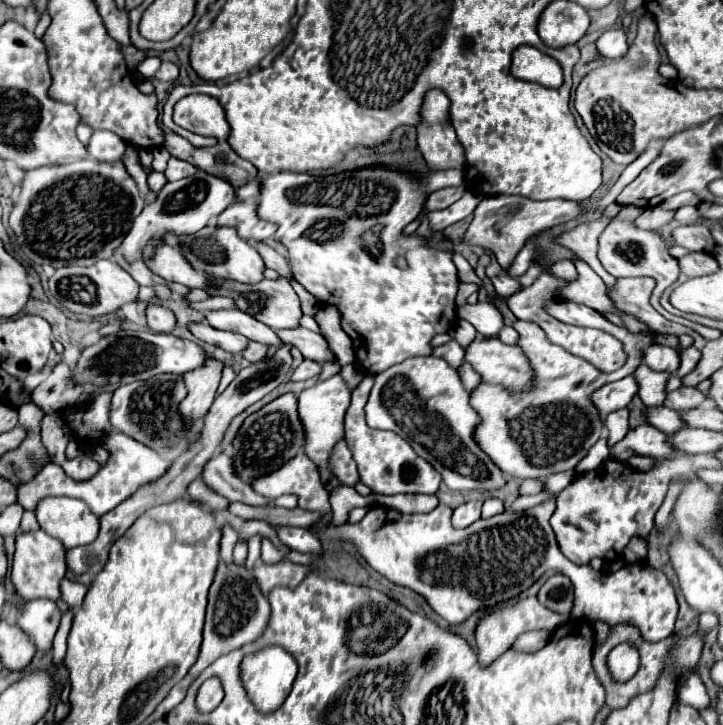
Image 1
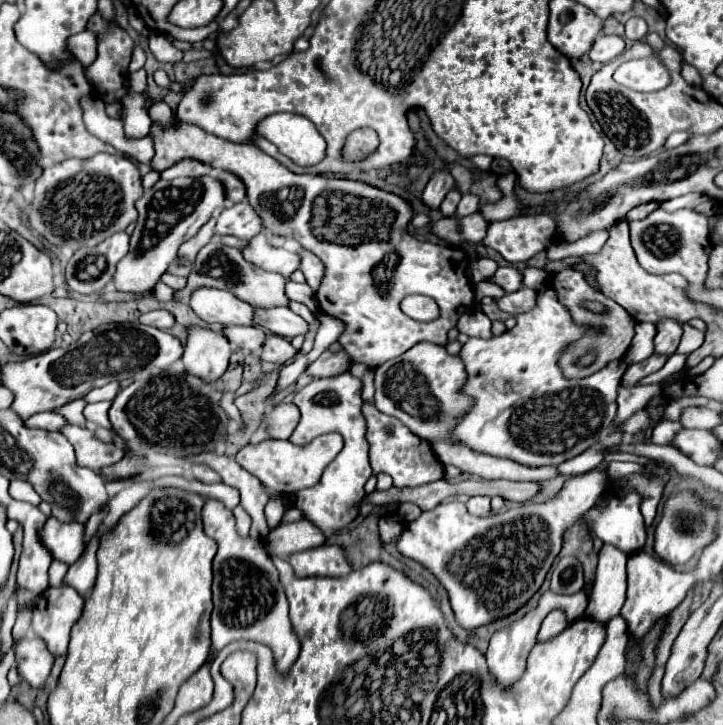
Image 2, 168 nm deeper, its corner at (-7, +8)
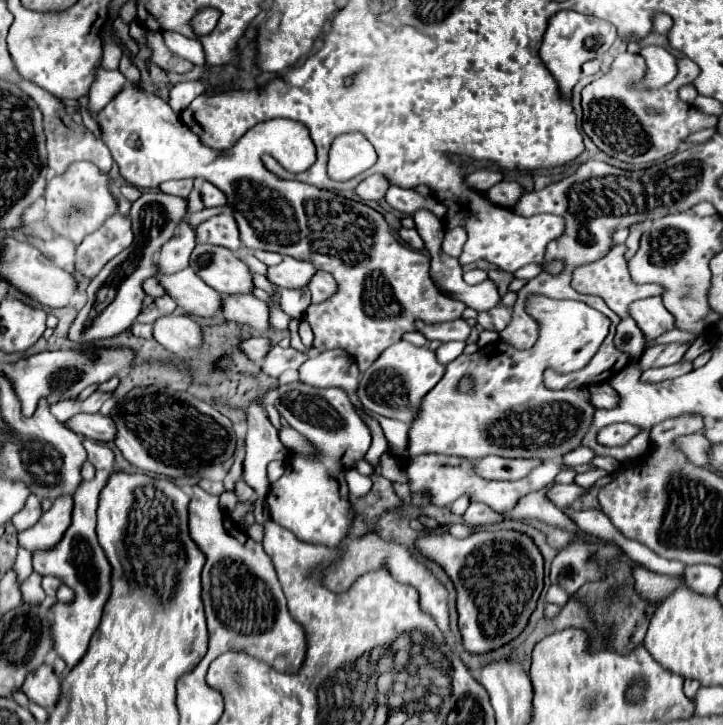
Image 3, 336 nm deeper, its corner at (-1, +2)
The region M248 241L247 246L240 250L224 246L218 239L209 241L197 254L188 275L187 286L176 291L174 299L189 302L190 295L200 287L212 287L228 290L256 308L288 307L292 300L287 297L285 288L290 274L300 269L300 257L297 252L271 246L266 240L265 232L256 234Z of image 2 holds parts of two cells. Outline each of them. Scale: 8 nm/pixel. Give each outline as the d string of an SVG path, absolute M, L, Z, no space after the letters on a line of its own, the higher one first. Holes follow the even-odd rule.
M265 232L256 234L248 240L247 246L240 249L242 257L251 265L266 272L281 274L288 278L292 272L300 269L300 257L297 252L289 252L284 247L273 247L266 240Z
M215 239L199 250L190 275L188 275L187 286L183 290L176 291L174 299L189 302L190 295L200 287L212 287L218 290L228 290L240 300L256 308L288 307L292 300L285 293L287 280L288 278L281 277L281 274L266 272L251 265L244 260L239 249L224 246L221 241Z

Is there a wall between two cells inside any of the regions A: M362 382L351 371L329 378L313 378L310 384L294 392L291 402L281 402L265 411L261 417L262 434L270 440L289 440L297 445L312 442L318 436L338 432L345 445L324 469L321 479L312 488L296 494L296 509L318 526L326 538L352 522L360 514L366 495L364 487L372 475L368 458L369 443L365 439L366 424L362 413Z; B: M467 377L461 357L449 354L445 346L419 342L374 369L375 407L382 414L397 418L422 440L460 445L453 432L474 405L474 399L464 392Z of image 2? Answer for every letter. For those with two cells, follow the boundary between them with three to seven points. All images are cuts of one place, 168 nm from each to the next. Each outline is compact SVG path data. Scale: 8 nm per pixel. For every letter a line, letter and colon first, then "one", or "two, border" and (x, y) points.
A: two, border (292, 400), (299, 411), (299, 418), (289, 439)
B: one

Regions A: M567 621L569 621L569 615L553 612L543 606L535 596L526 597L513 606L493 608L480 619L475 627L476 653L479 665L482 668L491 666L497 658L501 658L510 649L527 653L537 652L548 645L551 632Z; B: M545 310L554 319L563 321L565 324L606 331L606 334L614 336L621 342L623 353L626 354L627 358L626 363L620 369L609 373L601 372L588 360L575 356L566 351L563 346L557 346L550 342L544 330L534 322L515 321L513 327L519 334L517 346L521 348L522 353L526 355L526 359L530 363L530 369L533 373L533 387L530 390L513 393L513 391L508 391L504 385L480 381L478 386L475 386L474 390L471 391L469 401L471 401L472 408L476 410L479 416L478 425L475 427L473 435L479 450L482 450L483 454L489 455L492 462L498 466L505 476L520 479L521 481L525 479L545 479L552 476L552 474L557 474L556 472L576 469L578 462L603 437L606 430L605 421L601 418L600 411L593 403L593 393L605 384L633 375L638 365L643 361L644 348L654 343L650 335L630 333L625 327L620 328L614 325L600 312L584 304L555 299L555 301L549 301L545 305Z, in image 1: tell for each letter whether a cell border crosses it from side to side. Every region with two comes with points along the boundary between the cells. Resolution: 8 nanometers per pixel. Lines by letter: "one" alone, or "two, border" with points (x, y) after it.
A: two, border (550, 633), (546, 629), (525, 631), (513, 642), (513, 648)
B: one

